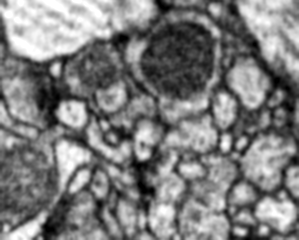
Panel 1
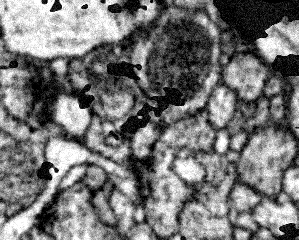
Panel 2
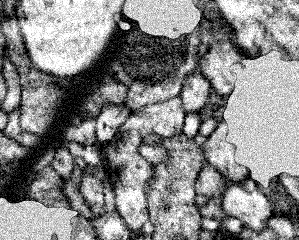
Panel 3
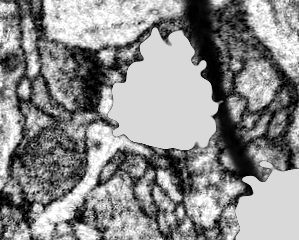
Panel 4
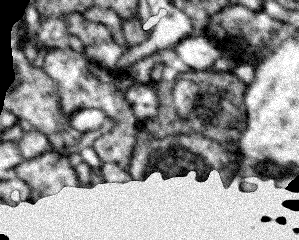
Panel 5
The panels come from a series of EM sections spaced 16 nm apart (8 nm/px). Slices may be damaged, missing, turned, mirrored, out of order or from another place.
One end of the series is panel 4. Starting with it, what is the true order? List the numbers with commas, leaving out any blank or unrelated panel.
4, 5, 2, 1, 3

